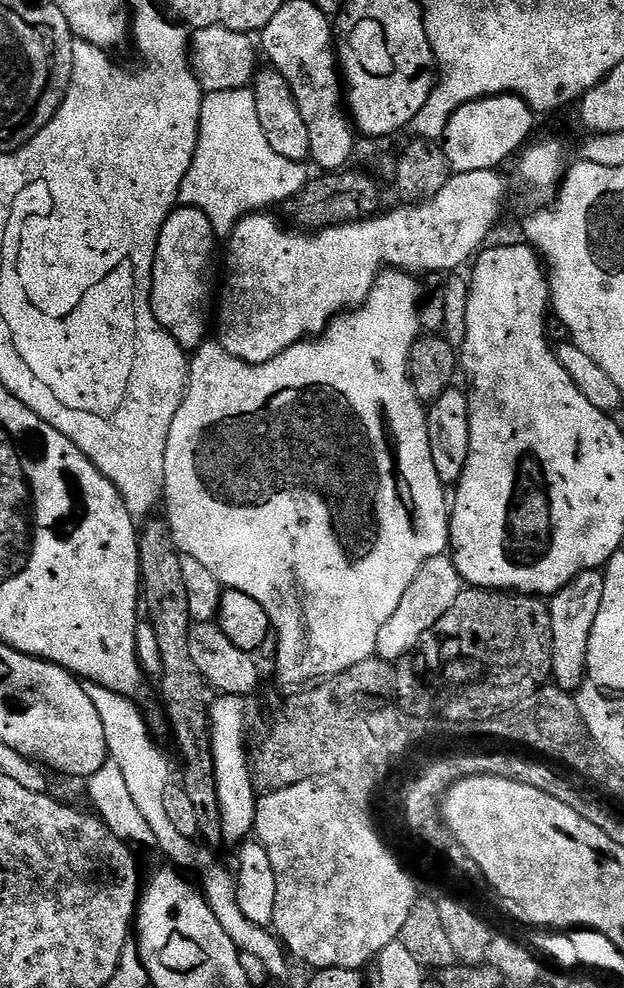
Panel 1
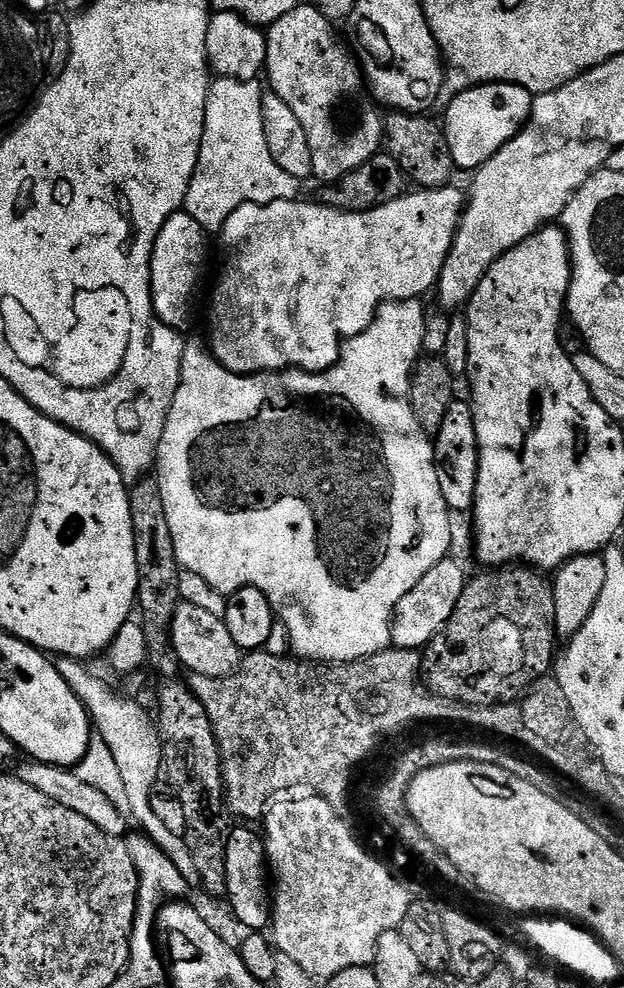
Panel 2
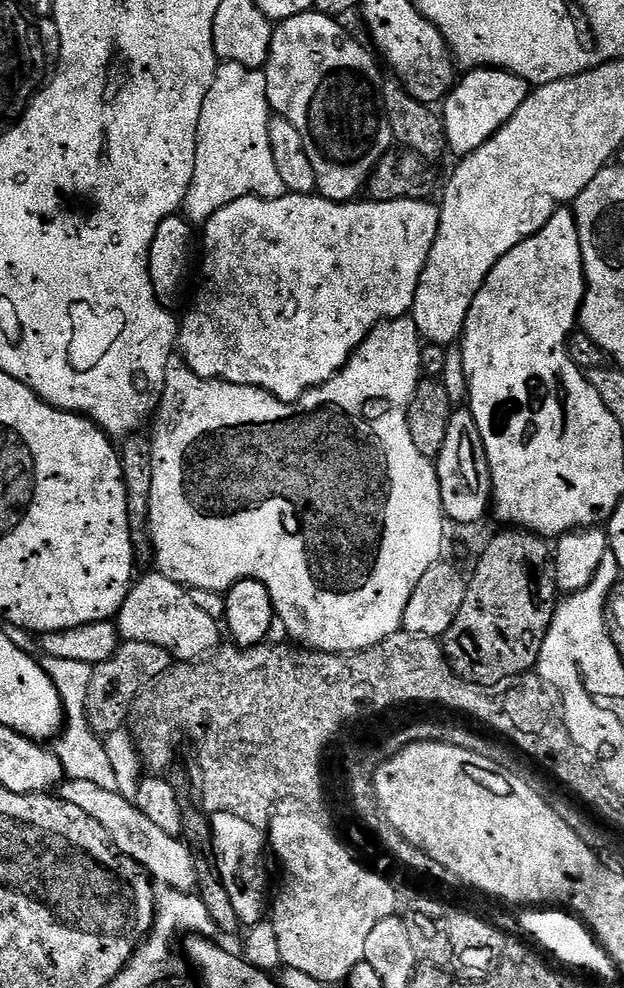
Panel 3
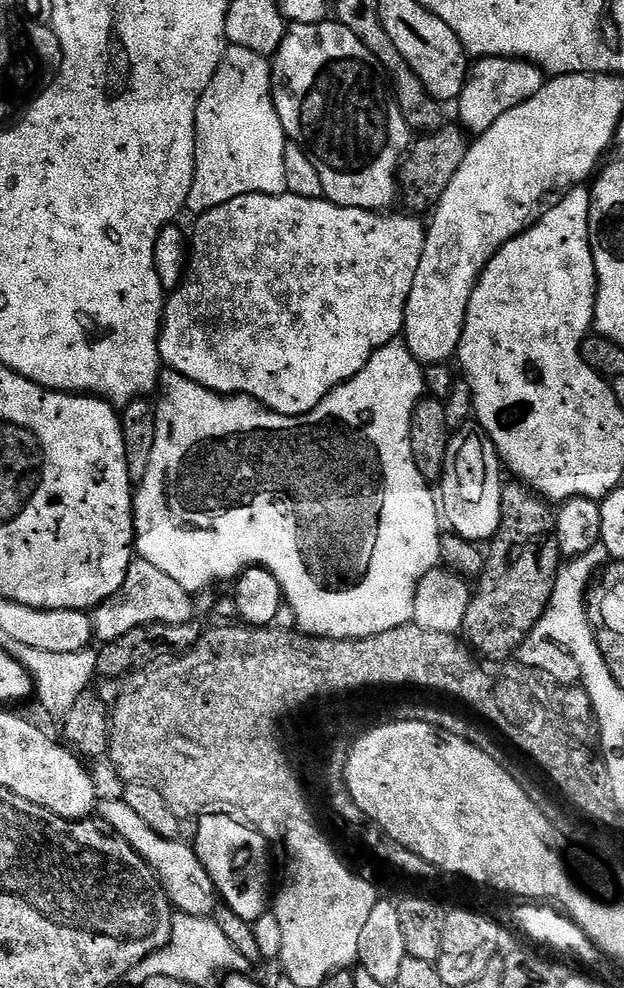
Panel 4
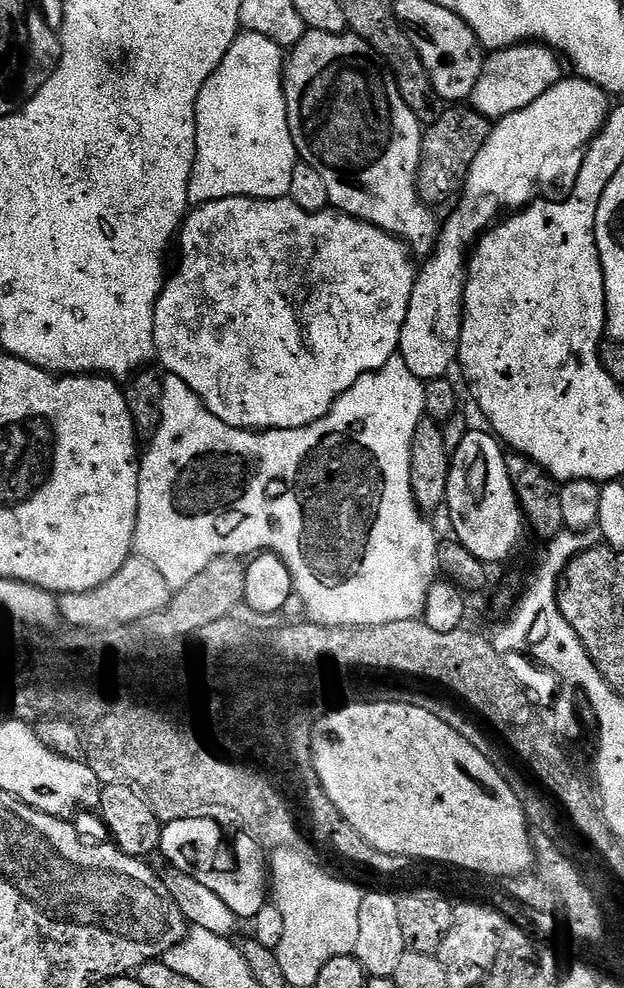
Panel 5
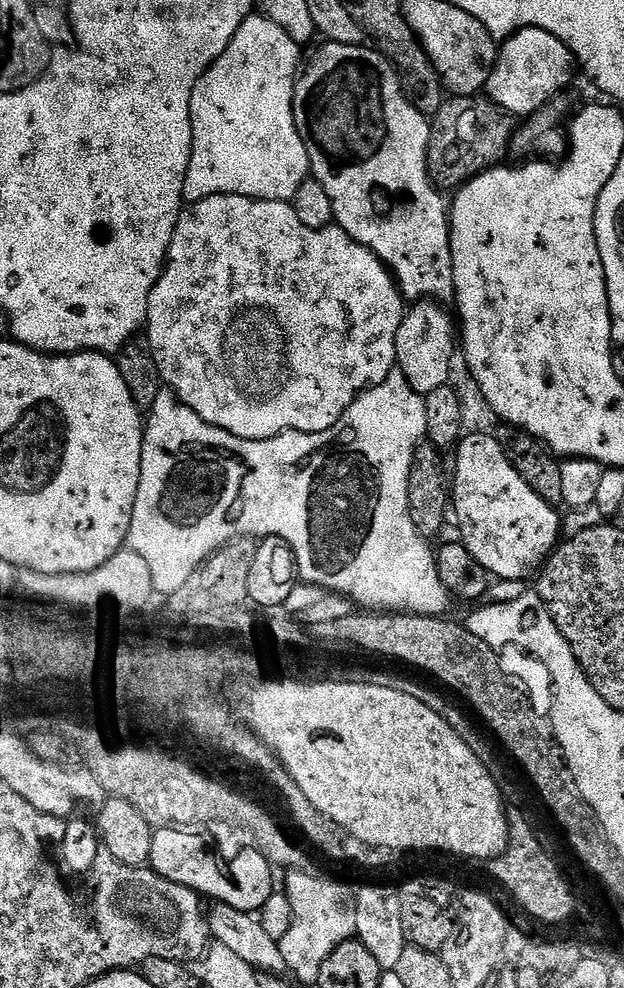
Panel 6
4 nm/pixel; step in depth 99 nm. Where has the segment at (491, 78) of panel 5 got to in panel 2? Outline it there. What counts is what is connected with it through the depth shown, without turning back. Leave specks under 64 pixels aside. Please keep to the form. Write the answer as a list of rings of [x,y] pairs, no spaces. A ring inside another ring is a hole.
[[[479,84],[451,100],[443,109],[442,127],[457,169],[475,170],[494,158],[530,118],[533,99],[531,92],[517,84]]]

